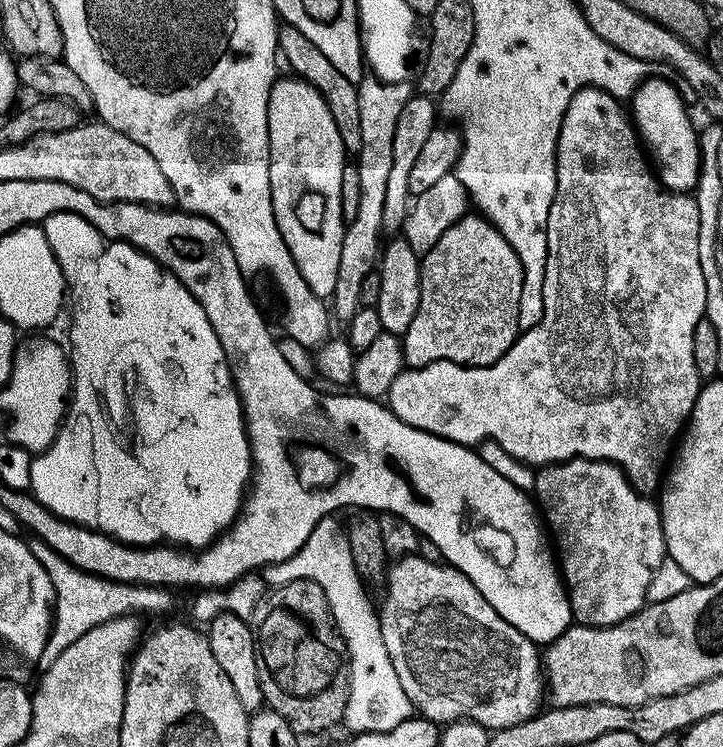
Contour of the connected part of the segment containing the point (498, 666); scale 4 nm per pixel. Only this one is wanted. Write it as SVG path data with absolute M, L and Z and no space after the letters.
M420 555L401 556L389 567L382 591L384 591L384 605L381 603L378 608L382 642L386 642L386 654L390 654L390 662L394 662L398 682L402 682L402 690L406 694L406 698L410 698L413 709L421 717L433 720L440 726L447 726L457 720L471 720L487 730L497 730L514 727L515 724L529 720L541 711L540 703L544 700L544 684L546 685L545 677L542 675L541 649L533 640L526 638L526 634L522 634L514 626L510 626L510 622L506 622L506 618L502 618L502 614L498 614L498 610L494 610L494 606L490 606L490 602L486 602L486 598L482 598L482 594L474 586L474 582L470 582L470 578L466 578L466 574L462 574L447 562L427 561Z

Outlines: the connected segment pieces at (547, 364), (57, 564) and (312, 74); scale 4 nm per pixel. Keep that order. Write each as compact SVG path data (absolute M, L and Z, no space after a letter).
M585 86L573 94L568 109L564 112L556 143L556 193L550 206L546 230L548 257L542 286L544 313L540 321L532 328L523 329L501 360L495 360L494 363L481 368L455 364L449 360L439 360L421 368L405 367L394 378L386 397L386 404L399 420L418 430L465 446L479 446L486 440L493 440L502 446L502 450L506 450L506 454L529 466L560 464L564 460L577 458L609 460L611 464L619 465L637 492L652 494L661 487L666 465L674 452L674 445L687 425L702 387L702 379L695 369L694 362L694 330L698 322L705 319L706 278L702 278L702 262L698 262L696 197L692 194L672 192L660 183L657 173L650 167L649 157L642 147L642 141L625 105L623 108L620 104L623 103L603 88Z
M35 538L28 540L28 545L33 554L42 562L46 574L50 574L50 582L55 590L55 602L53 604L52 632L47 638L46 646L40 655L40 664L47 666L57 661L68 646L72 646L83 634L89 632L94 626L104 624L111 619L116 604L110 599L116 596L132 596L132 602L138 606L142 604L146 610L152 610L156 614L168 614L178 606L178 600L174 596L175 591L165 585L134 585L118 583L116 580L103 579L100 576L84 572L75 568L66 558L59 556L54 549L46 546Z
M284 26L279 29L278 52L283 63L285 60L296 71L293 73L297 77L304 79L310 86L314 86L314 90L318 90L318 94L322 94L326 106L330 106L330 114L334 114L334 126L338 126L338 134L344 143L345 153L359 152L362 146L362 126L358 114L358 98L362 94L361 89L352 84L350 78L338 74L338 70L334 70L330 58L326 58L326 54L322 54L322 50L318 50L318 46L314 46L314 42L310 42L310 38L303 36L297 28Z

